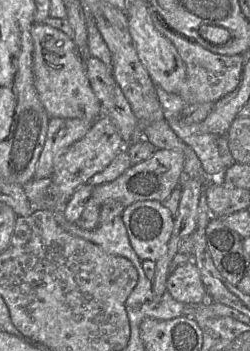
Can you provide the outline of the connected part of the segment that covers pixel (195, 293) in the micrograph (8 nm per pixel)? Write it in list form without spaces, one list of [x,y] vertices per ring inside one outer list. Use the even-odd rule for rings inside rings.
[[[193,260],[170,272],[166,287],[176,301],[186,306],[200,304],[207,299],[205,286]]]

